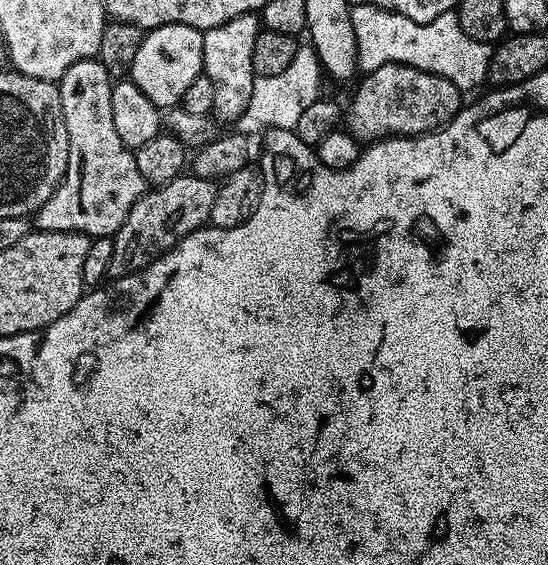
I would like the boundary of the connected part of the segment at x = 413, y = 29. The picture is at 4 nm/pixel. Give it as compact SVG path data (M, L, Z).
M374 2L353 3L351 9L352 24L356 28L358 68L361 68L361 73L373 72L378 70L378 66L387 64L409 64L430 74L440 75L444 72L442 78L452 76L449 81L454 82L454 86L464 94L488 80L493 45L485 44L480 48L482 42L472 44L474 38L464 40L467 34L460 36L462 26L455 11L443 12L429 24L419 24L402 14L389 12L387 8L379 8Z

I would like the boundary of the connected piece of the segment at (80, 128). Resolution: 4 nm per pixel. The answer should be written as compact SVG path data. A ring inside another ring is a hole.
M99 59L79 60L66 70L58 82L80 82L80 92L86 92L86 116L70 120L68 141L70 154L66 174L55 194L35 213L34 224L42 232L82 232L89 238L113 237L124 225L134 202L144 195L146 181L138 170L133 149L126 147L110 124L110 94L113 77Z

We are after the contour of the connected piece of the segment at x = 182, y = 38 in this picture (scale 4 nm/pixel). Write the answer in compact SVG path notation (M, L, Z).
M163 24L143 37L130 69L130 79L161 110L171 110L181 103L183 95L204 71L202 42L204 32L185 24Z

